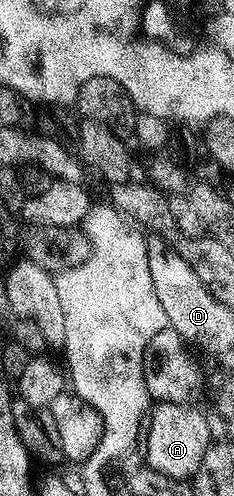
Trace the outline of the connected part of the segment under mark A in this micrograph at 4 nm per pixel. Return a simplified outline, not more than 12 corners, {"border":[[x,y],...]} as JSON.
{"border":[[156,402],[146,466],[190,480],[212,442],[195,405]]}

